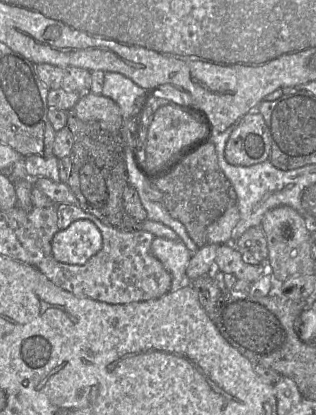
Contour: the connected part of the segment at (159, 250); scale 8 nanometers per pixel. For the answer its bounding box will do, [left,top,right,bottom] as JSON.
[151,236,192,291]

